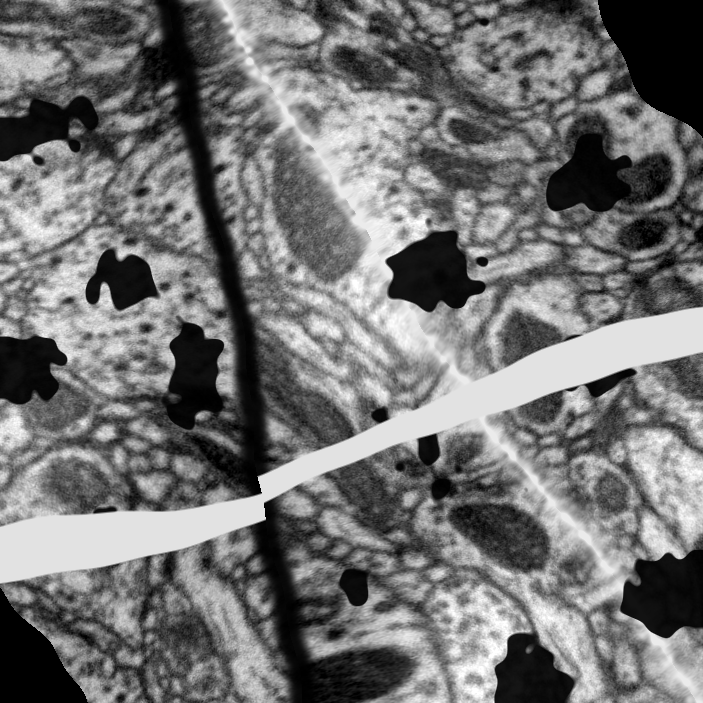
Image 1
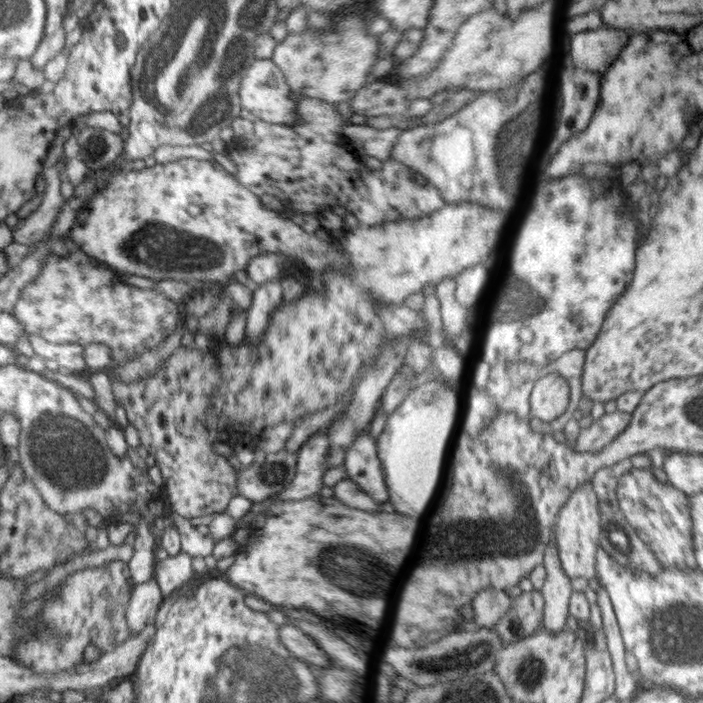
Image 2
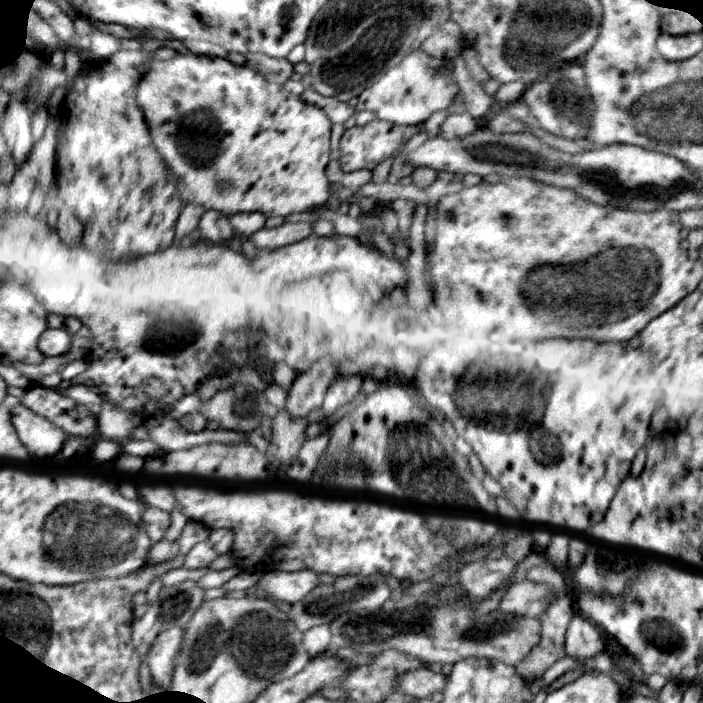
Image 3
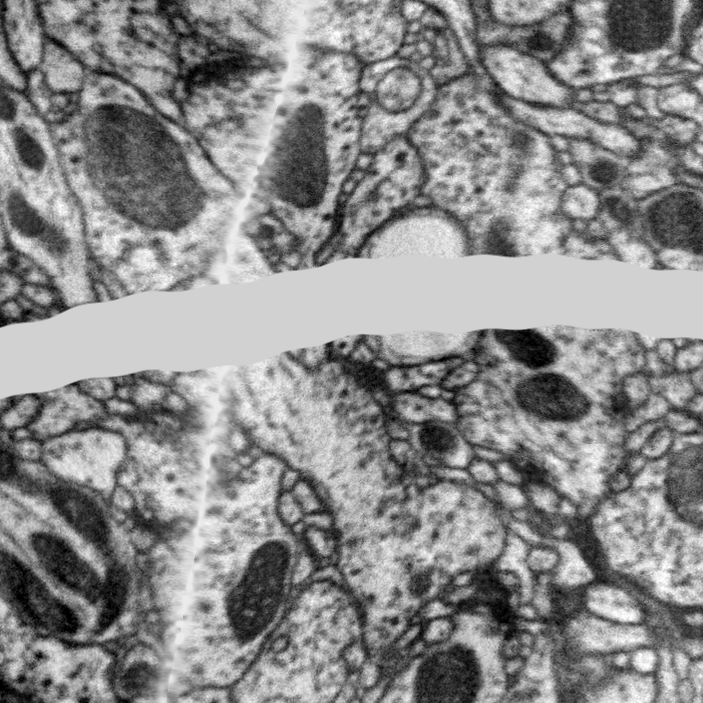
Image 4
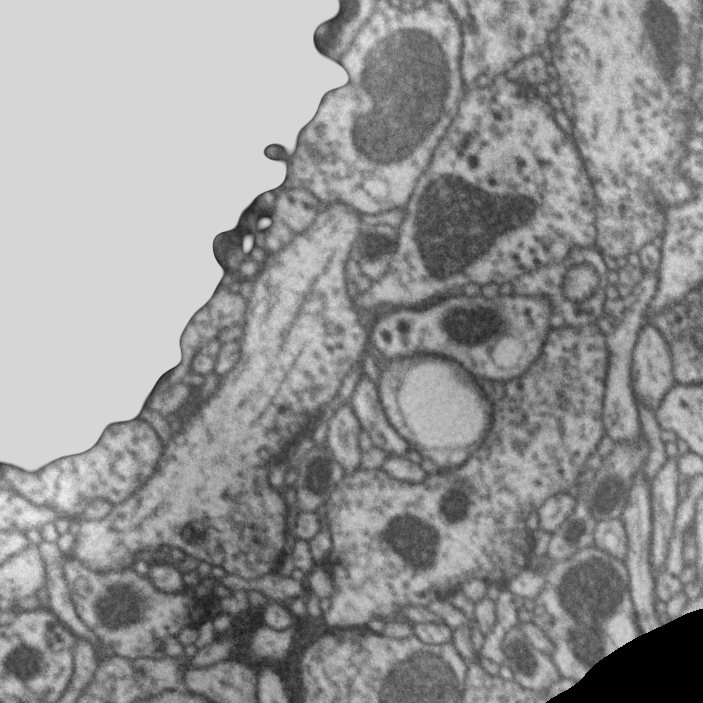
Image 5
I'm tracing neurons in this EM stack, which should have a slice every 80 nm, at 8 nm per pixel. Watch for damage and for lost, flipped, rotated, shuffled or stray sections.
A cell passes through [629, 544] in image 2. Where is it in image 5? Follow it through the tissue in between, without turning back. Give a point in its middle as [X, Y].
[691, 366]

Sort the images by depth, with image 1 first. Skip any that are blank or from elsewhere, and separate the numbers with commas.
1, 3, 5, 4, 2

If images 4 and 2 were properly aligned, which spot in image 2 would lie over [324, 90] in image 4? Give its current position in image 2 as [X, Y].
[567, 319]

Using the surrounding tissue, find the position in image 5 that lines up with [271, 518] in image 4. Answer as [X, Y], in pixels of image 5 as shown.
[197, 340]

